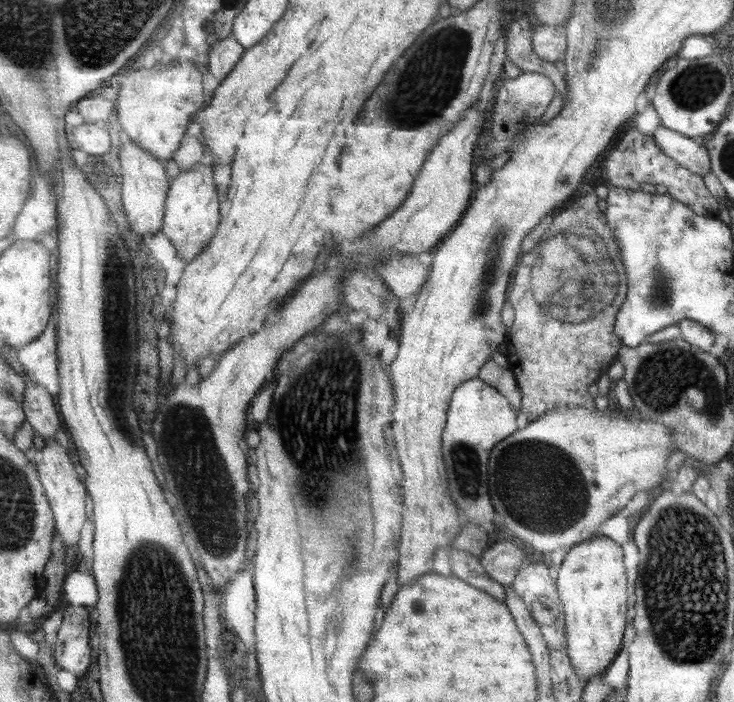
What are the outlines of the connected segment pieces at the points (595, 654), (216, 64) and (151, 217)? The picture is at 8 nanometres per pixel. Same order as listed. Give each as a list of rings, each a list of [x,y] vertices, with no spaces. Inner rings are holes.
[[[609,536],[589,538],[587,542],[573,546],[559,570],[557,582],[567,610],[569,656],[577,674],[585,680],[603,674],[617,654],[623,626],[627,626],[625,572],[625,552]]]
[[[235,36],[229,40],[221,40],[219,44],[213,44],[213,50],[209,52],[209,72],[219,80],[227,80],[233,68],[239,66],[239,62],[245,58],[245,44],[241,44]]]
[[[121,140],[121,142],[123,142],[121,162],[123,162],[123,172],[125,172],[123,200],[125,200],[125,208],[127,208],[133,230],[145,240],[147,234],[157,234],[165,226],[165,210],[169,202],[171,182],[163,168],[163,160],[153,156],[147,148],[139,146],[137,142],[131,142],[131,140]]]

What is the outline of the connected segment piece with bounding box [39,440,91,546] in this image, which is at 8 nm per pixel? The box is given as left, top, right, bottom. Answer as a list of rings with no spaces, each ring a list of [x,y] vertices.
[[[51,440],[47,442],[49,446],[43,450],[43,462],[39,464],[41,480],[45,484],[45,490],[49,494],[49,500],[53,504],[55,516],[57,516],[57,530],[63,534],[67,546],[75,546],[81,540],[81,530],[87,522],[87,496],[89,486],[81,480],[81,474],[77,472],[71,456],[69,456],[69,446],[61,440]]]

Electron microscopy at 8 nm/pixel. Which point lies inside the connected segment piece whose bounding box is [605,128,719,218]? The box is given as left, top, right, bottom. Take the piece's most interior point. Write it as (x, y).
(635, 159)

